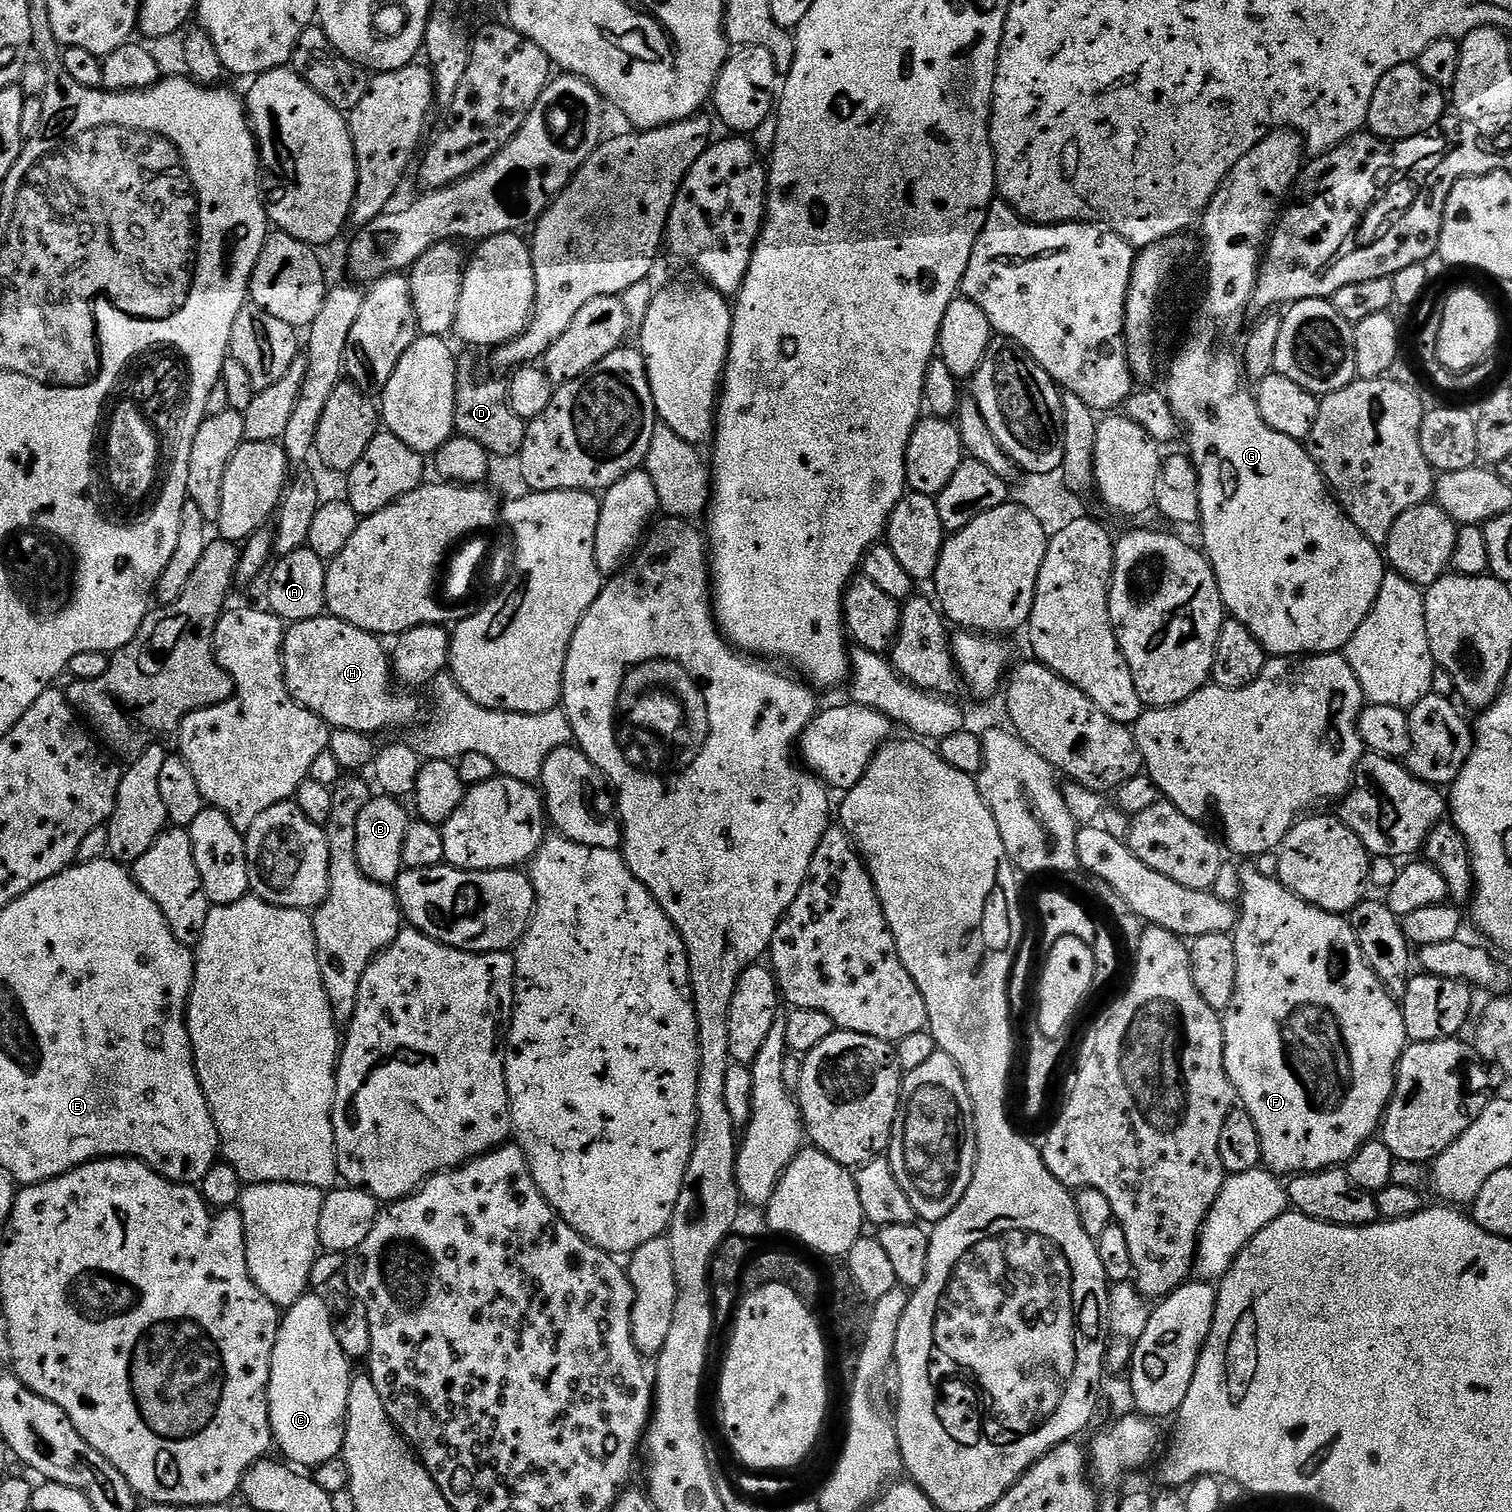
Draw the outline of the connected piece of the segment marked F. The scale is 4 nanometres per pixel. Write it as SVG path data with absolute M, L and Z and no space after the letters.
M1244 868L1240 873L1240 883L1242 891L1238 901L1239 916L1234 929L1234 958L1238 958L1238 978L1234 982L1234 998L1230 998L1230 1006L1225 1008L1222 1013L1224 1021L1224 1065L1226 1066L1226 1074L1230 1078L1230 1082L1236 1087L1236 1094L1239 1103L1242 1105L1243 1111L1250 1114L1250 1118L1254 1118L1254 1126L1258 1126L1258 1134L1262 1142L1262 1164L1269 1172L1280 1178L1291 1178L1299 1176L1306 1172L1322 1172L1337 1166L1347 1165L1350 1158L1354 1158L1354 1154L1358 1154L1358 1150L1367 1140L1373 1139L1381 1131L1384 1111L1388 1109L1388 1104L1392 1100L1392 1095L1396 1089L1396 1067L1400 1065L1400 1059L1405 1048L1408 1047L1410 1041L1406 1034L1406 1026L1404 1025L1404 1014L1401 1005L1398 1003L1397 997L1389 992L1388 987L1378 978L1378 974L1374 974L1374 970L1370 970L1370 966L1366 962L1366 958L1362 954L1362 950L1358 946L1358 938L1354 934L1351 923L1343 915L1335 912L1327 912L1321 908L1315 908L1312 904L1307 904L1302 898L1295 896L1285 884L1280 883L1275 875L1263 876L1256 868Z

